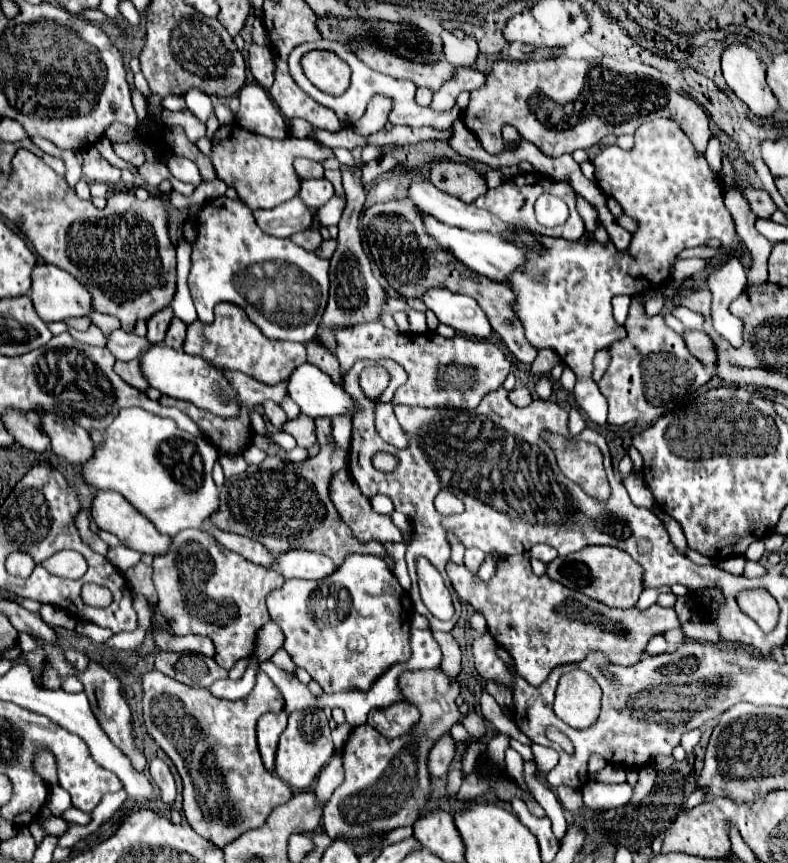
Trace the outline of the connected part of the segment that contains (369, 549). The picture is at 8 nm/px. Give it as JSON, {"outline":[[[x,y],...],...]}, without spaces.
{"outline":[[[316,419],[320,453],[312,461],[290,463],[280,457],[266,457],[260,465],[248,465],[248,469],[236,477],[226,479],[220,489],[220,511],[212,515],[212,525],[260,541],[268,551],[280,555],[292,549],[306,549],[328,555],[336,565],[344,563],[344,557],[350,553],[360,555],[378,555],[382,557],[390,571],[394,561],[388,557],[380,543],[360,543],[354,539],[352,531],[340,519],[334,509],[328,483],[336,469],[344,467],[348,461],[348,451],[340,449],[332,437],[332,421]]]}

